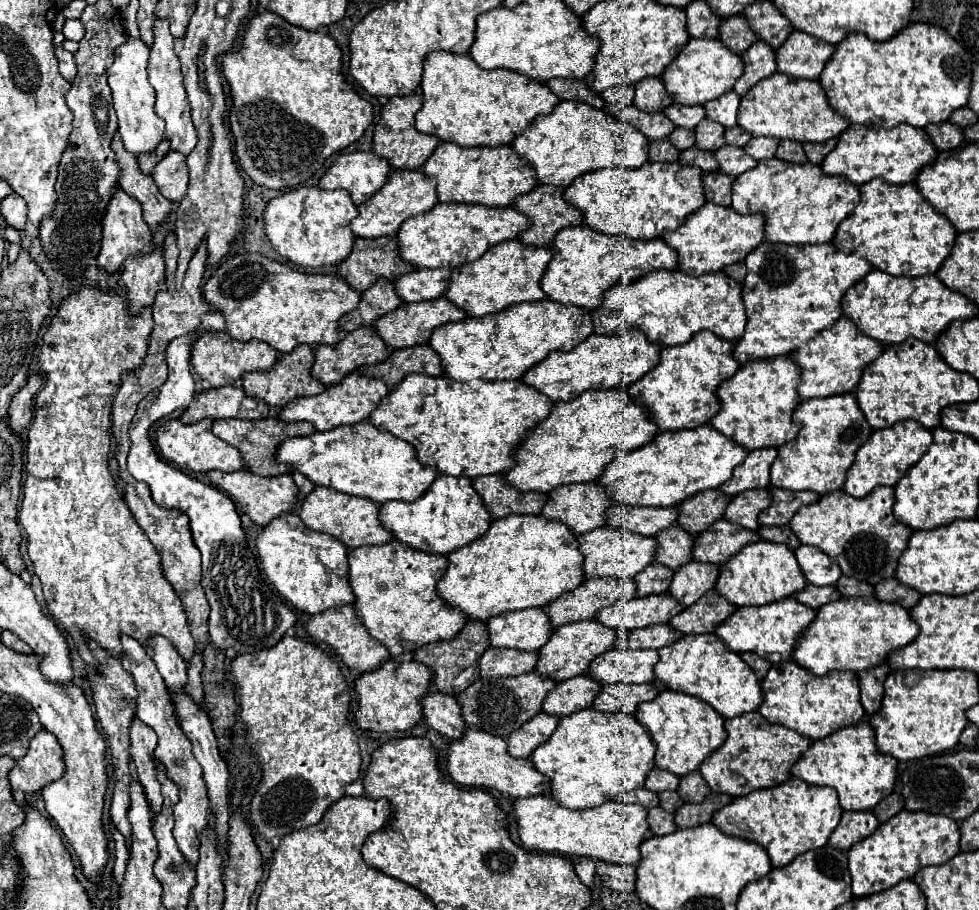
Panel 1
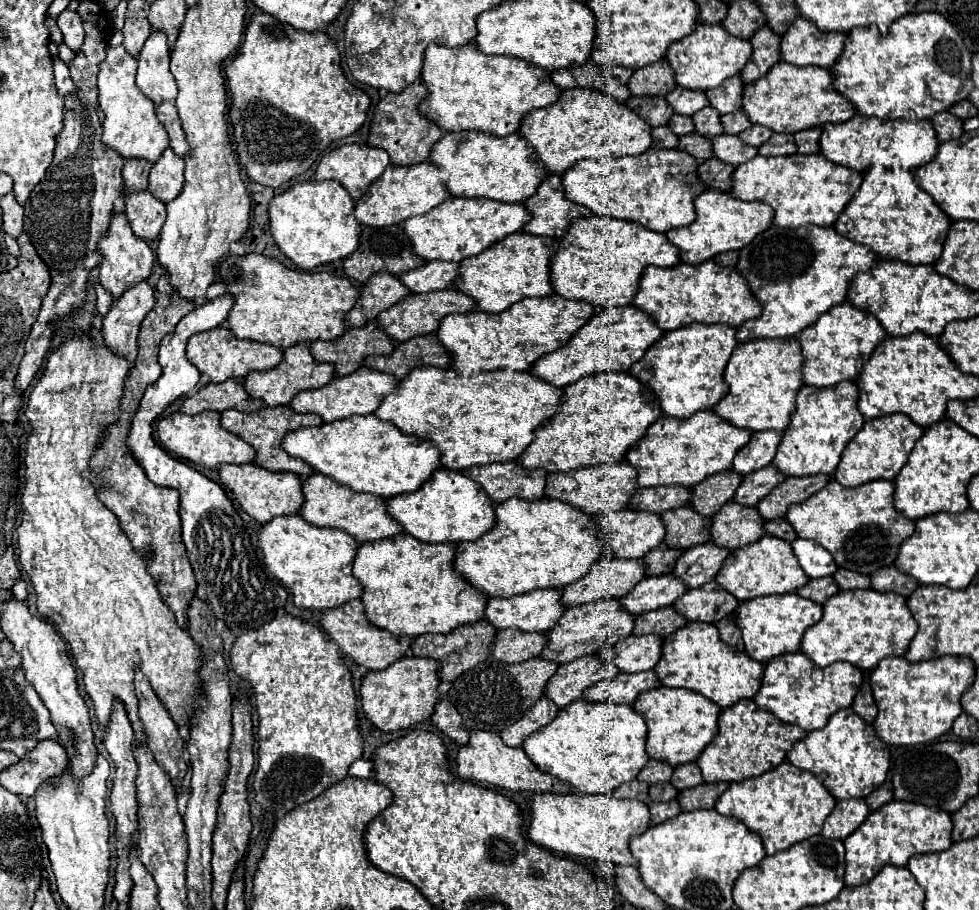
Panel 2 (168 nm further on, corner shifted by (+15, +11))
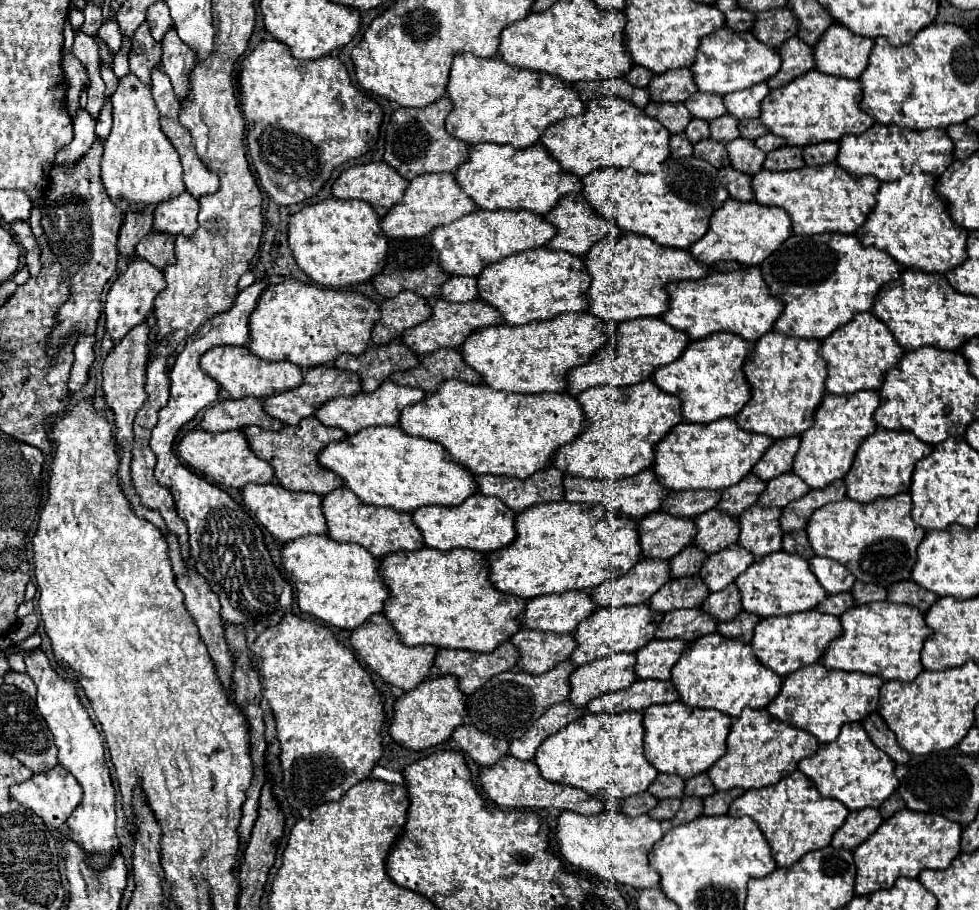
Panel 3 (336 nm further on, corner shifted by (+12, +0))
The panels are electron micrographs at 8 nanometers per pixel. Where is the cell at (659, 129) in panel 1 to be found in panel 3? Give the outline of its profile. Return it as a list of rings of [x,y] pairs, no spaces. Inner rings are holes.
[[[648,103],[646,105],[646,115],[658,119],[670,133],[682,133],[684,127],[690,123],[692,115],[688,113],[688,109],[684,107],[684,103]]]

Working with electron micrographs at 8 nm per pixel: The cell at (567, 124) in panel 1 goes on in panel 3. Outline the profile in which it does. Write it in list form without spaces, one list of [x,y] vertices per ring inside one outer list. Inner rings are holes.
[[[610,95],[590,101],[584,115],[550,125],[540,141],[568,173],[578,177],[602,167],[632,167],[642,173],[652,173],[670,155],[670,131],[634,103]]]

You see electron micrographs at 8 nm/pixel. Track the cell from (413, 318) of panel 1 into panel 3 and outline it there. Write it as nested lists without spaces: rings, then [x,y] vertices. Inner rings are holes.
[[[438,299],[432,307],[432,317],[412,329],[408,329],[402,335],[402,341],[416,353],[416,355],[426,355],[432,353],[436,349],[442,347],[452,347],[458,349],[462,347],[462,343],[468,339],[468,335],[472,335],[476,329],[480,327],[490,327],[490,325],[504,325],[506,321],[502,319],[502,315],[498,313],[496,307],[476,299],[476,301],[468,301],[468,303],[452,303],[452,301],[442,301]]]

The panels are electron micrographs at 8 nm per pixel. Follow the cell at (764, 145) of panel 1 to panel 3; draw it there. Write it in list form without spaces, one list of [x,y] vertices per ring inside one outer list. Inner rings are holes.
[[[768,133],[768,135],[762,135],[760,139],[756,139],[756,145],[762,149],[762,151],[774,151],[778,147],[784,147],[786,141],[782,137],[776,137],[774,133]]]

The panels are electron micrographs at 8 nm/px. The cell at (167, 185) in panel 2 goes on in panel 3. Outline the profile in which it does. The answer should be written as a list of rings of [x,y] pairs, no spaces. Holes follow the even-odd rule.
[[[186,191],[176,199],[164,201],[154,209],[154,229],[172,237],[192,237],[198,221],[198,201]]]

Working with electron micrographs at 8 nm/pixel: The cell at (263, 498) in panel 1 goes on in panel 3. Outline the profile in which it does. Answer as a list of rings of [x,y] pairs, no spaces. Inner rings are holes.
[[[246,485],[242,489],[244,503],[256,515],[256,519],[282,543],[294,541],[304,535],[322,535],[326,533],[322,497],[316,493],[294,493],[284,489],[282,485]]]

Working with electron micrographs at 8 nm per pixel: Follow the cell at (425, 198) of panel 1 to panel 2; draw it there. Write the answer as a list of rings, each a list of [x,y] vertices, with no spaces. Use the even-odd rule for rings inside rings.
[[[421,162],[415,166],[393,166],[383,172],[383,176],[371,184],[369,192],[355,202],[355,220],[363,226],[391,226],[401,224],[411,216],[425,214],[435,204],[441,204],[449,198],[441,172],[431,162]]]

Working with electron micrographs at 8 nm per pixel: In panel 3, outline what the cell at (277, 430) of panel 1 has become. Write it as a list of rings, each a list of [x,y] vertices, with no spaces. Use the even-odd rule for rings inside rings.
[[[308,417],[308,419],[302,419],[296,427],[284,427],[280,431],[266,431],[266,429],[260,429],[260,427],[246,427],[244,429],[244,435],[252,447],[252,451],[268,461],[276,473],[276,479],[282,487],[286,489],[292,489],[292,491],[310,491],[310,493],[318,493],[318,495],[328,495],[332,493],[334,489],[338,487],[344,487],[344,481],[324,469],[320,463],[318,463],[318,453],[334,443],[334,441],[344,441],[348,435],[340,429],[334,429],[334,427],[326,427],[322,425],[316,417]]]

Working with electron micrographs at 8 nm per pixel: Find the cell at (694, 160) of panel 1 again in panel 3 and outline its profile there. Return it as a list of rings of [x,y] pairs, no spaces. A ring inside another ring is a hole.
[[[704,139],[700,143],[694,145],[694,155],[712,163],[714,167],[728,167],[730,165],[730,159],[728,159],[728,151],[726,151],[726,145],[724,143],[716,143],[712,139]]]

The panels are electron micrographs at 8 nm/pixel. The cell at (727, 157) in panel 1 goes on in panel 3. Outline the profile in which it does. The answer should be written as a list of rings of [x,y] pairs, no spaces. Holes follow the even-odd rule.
[[[742,137],[728,143],[728,153],[730,153],[732,167],[746,175],[756,175],[762,169],[762,163],[766,159],[766,153],[760,151],[754,145],[754,141]]]

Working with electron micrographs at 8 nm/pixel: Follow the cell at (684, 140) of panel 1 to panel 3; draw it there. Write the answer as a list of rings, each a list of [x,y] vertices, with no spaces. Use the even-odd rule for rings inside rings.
[[[692,119],[684,133],[686,133],[686,137],[688,137],[692,143],[698,143],[698,141],[710,137],[710,123],[708,123],[708,121],[702,121],[702,119]]]

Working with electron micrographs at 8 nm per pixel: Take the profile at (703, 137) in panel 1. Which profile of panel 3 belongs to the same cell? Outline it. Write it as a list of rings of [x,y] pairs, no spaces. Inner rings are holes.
[[[722,115],[714,121],[710,121],[710,137],[714,141],[720,141],[720,143],[730,143],[734,141],[736,137],[740,137],[740,131],[738,131],[738,121],[732,117],[732,115]]]

